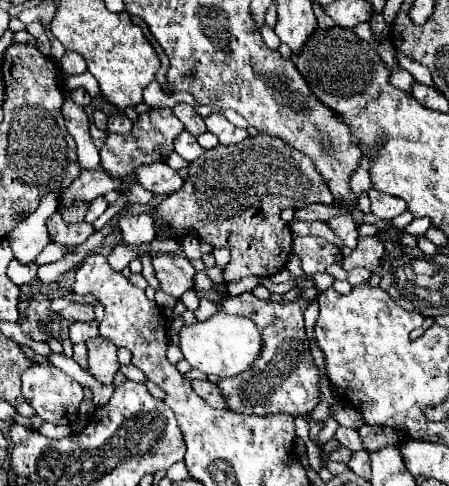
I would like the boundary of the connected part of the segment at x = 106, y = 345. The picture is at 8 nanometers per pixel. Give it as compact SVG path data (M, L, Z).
M98 335L96 339L90 339L86 343L88 347L88 367L90 373L100 381L100 383L112 383L116 371L120 369L118 363L118 347L110 341Z

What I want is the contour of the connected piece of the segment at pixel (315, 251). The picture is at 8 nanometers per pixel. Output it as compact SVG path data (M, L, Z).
M294 235L294 253L302 257L304 273L314 275L318 271L326 271L326 267L334 263L334 257L340 253L340 249L320 237Z

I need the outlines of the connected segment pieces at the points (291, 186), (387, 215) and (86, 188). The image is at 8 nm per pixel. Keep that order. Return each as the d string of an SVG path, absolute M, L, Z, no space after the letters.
M258 133L256 137L248 137L238 145L218 145L204 151L200 159L188 165L184 187L158 203L152 217L154 221L164 221L164 231L158 237L162 241L168 241L168 237L194 235L212 247L228 247L232 259L224 267L224 281L232 283L250 275L272 277L284 269L292 253L292 229L280 219L280 213L286 207L296 209L312 203L334 203L334 197L330 195L324 177L316 171L312 159L278 137Z
M370 189L368 195L370 195L370 201L372 201L370 211L376 217L380 217L380 219L394 219L396 215L406 211L404 199L396 199L392 195L384 195L384 193L376 191L376 189Z
M98 169L94 173L90 171L82 171L74 181L72 185L68 187L68 191L62 193L62 199L58 201L58 209L64 209L64 207L72 207L76 201L84 201L84 203L90 203L94 197L98 195L106 195L110 189L116 189L120 187L122 181L120 179L112 179L106 171Z

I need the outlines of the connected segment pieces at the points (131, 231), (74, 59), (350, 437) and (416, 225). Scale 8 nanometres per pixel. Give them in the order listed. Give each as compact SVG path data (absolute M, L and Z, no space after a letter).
M134 215L120 219L120 231L128 245L148 245L156 239L156 229L150 215Z
M66 53L62 59L60 59L60 67L66 75L80 75L86 71L86 61L78 55L78 53Z
M338 427L334 439L338 439L338 443L344 445L344 447L348 447L350 451L360 451L362 449L362 443L360 443L360 437L358 437L358 431L356 429Z
M428 217L415 218L404 230L413 236L419 236L426 233L432 225Z

